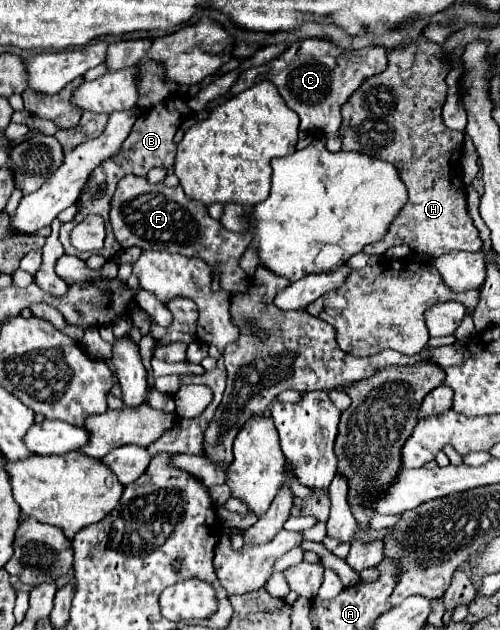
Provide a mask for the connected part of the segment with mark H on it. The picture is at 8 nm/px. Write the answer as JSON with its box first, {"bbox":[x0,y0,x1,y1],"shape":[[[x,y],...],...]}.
{"bbox":[341,34,483,256],"shape":[[[419,34],[413,44],[397,46],[387,54],[387,68],[381,74],[369,76],[363,84],[353,92],[353,96],[343,106],[343,124],[341,124],[341,142],[343,150],[361,150],[365,154],[373,154],[377,158],[385,158],[387,162],[397,162],[401,168],[401,178],[409,190],[409,202],[405,210],[401,210],[401,218],[393,222],[389,234],[383,240],[365,246],[365,254],[385,254],[389,248],[407,244],[413,252],[429,252],[433,256],[447,254],[451,250],[467,250],[477,252],[481,250],[483,242],[479,238],[477,228],[473,226],[471,216],[467,214],[467,200],[465,200],[465,184],[463,184],[463,170],[461,170],[461,150],[465,132],[451,130],[443,124],[441,108],[447,100],[447,84],[445,76],[449,72],[447,52],[443,44],[435,44],[425,34]]]}

